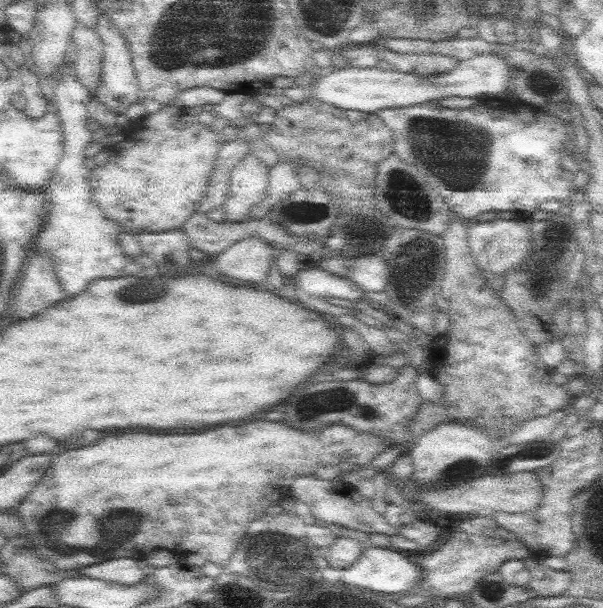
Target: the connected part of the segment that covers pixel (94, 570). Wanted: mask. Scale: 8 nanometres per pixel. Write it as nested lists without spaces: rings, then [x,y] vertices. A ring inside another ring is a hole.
[[[112,558],[82,569],[85,577],[114,582],[123,586],[133,586],[146,577],[147,560],[137,558]]]

